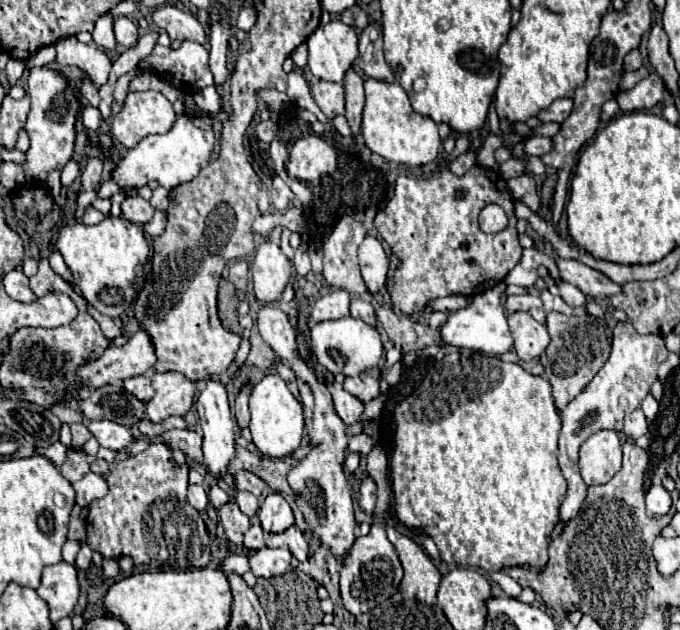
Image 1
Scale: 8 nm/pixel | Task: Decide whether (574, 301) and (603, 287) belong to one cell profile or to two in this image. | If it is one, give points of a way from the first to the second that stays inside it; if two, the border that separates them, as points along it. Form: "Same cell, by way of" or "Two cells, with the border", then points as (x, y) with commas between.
Two cells, with the border (560, 280), (578, 287), (589, 299)

